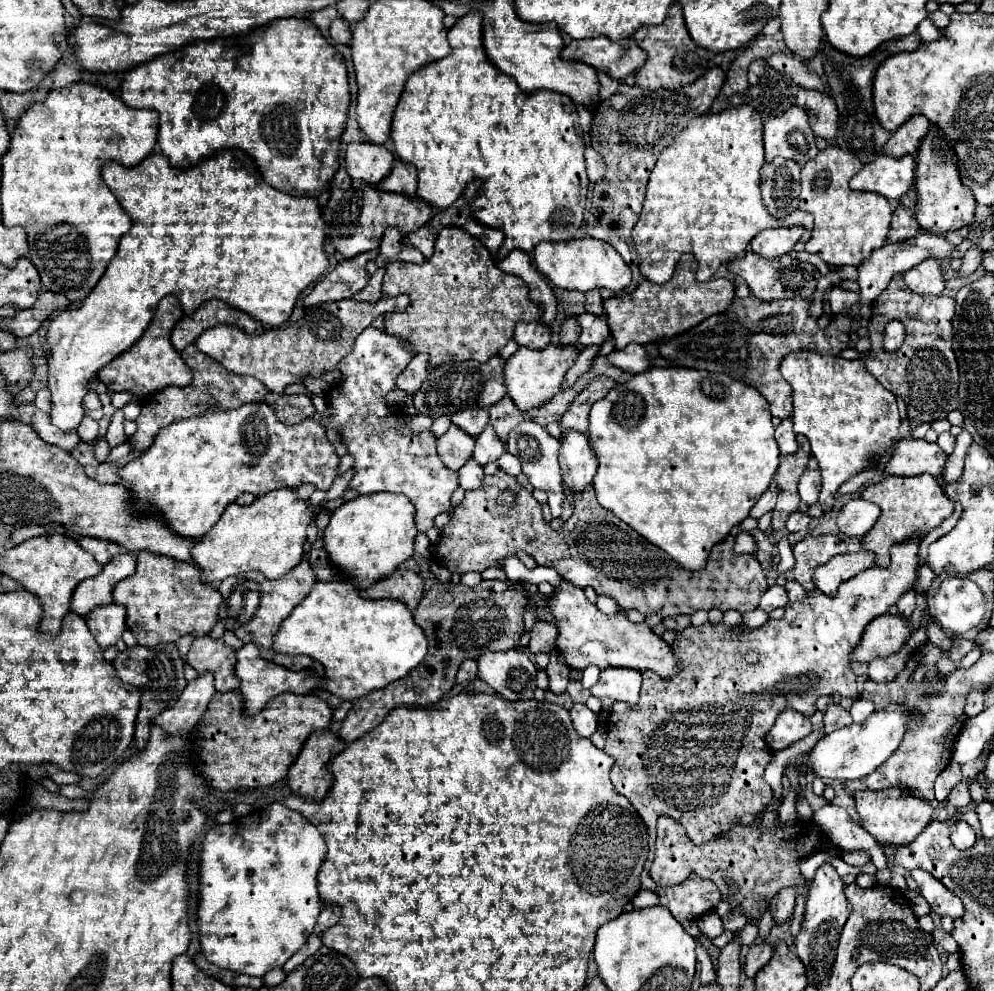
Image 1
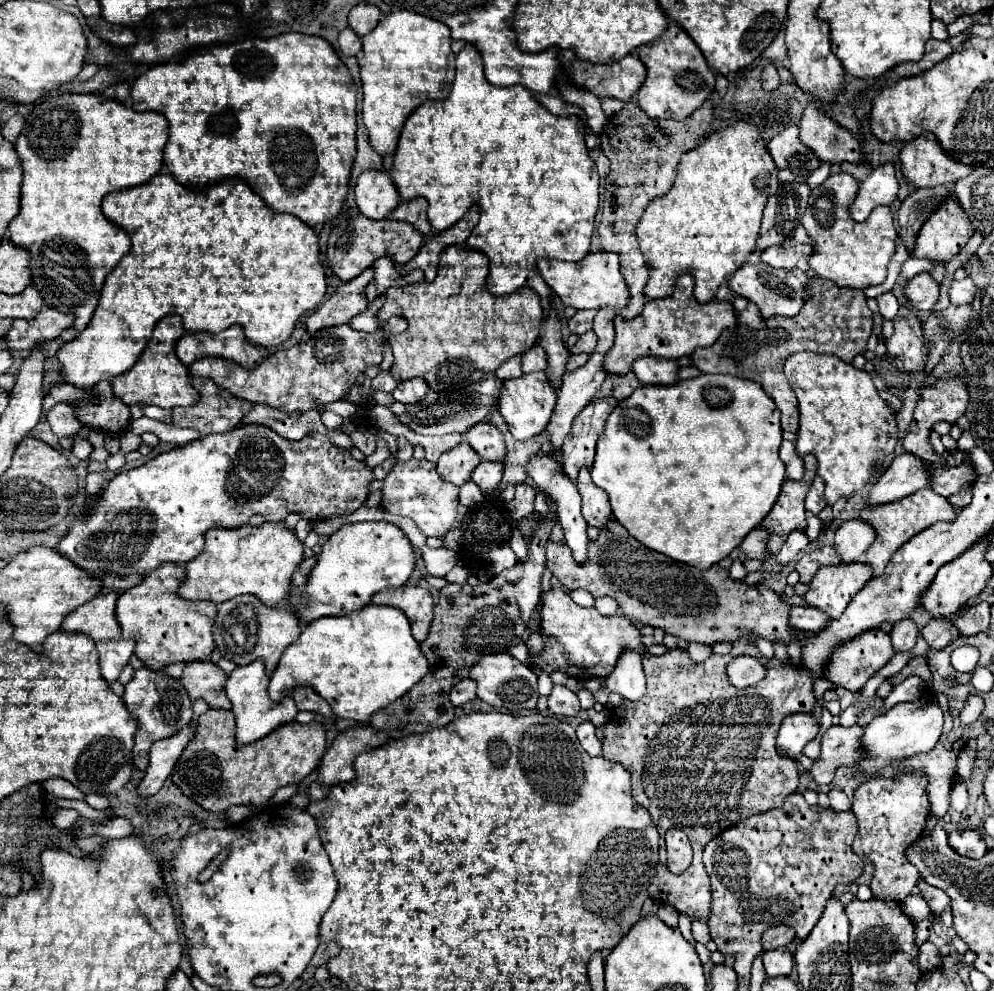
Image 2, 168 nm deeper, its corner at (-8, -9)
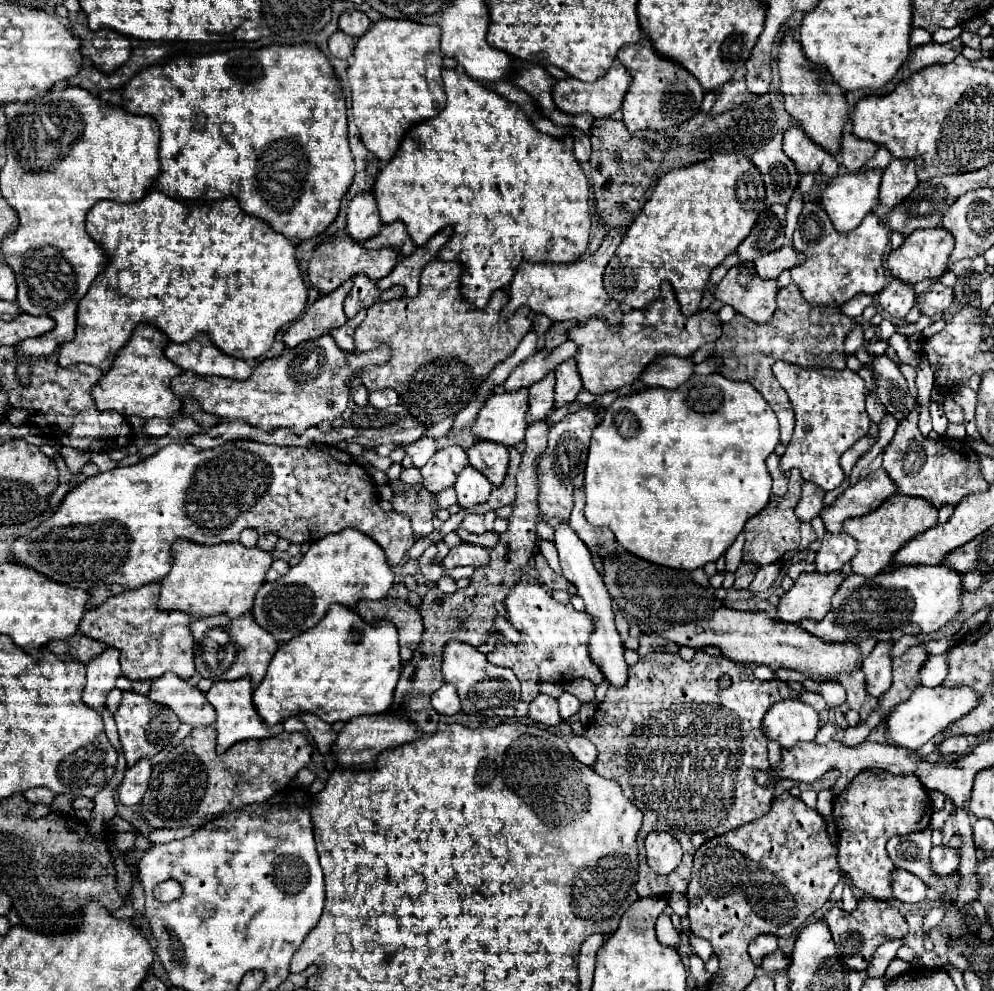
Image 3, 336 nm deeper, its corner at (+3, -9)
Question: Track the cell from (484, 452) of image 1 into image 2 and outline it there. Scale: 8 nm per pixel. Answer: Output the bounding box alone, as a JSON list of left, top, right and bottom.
[472,462,504,494]

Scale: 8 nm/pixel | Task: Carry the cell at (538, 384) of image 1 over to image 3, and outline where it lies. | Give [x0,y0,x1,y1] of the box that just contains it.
[471,388,529,446]

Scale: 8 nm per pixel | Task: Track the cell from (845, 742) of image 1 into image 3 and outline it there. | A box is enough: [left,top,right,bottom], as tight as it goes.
[885,686,977,752]

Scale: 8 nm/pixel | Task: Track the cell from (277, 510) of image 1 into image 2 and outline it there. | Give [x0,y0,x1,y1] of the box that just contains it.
[178,522,304,606]

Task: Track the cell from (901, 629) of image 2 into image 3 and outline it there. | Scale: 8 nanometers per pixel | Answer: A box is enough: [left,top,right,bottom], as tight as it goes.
[863,640,893,698]

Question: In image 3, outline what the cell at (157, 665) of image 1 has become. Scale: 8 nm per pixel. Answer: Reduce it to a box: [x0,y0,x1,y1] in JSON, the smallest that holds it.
[115,690,179,768]

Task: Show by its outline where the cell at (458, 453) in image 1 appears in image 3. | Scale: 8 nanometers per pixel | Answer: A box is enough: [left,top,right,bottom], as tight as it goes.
[423,446,467,492]

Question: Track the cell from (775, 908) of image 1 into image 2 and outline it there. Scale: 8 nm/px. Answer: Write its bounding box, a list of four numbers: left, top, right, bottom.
[762,926,794,950]

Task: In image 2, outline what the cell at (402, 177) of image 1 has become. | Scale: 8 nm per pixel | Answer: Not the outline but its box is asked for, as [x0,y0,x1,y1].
[388,198,432,238]

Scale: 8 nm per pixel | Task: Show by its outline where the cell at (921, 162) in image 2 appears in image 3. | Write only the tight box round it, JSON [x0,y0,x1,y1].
[879,158,919,208]

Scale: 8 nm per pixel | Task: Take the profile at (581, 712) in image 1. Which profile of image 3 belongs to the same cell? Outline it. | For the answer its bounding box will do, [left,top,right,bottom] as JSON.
[569,736,597,766]

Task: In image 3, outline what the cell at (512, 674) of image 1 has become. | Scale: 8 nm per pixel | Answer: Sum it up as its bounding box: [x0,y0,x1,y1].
[443,640,521,716]

